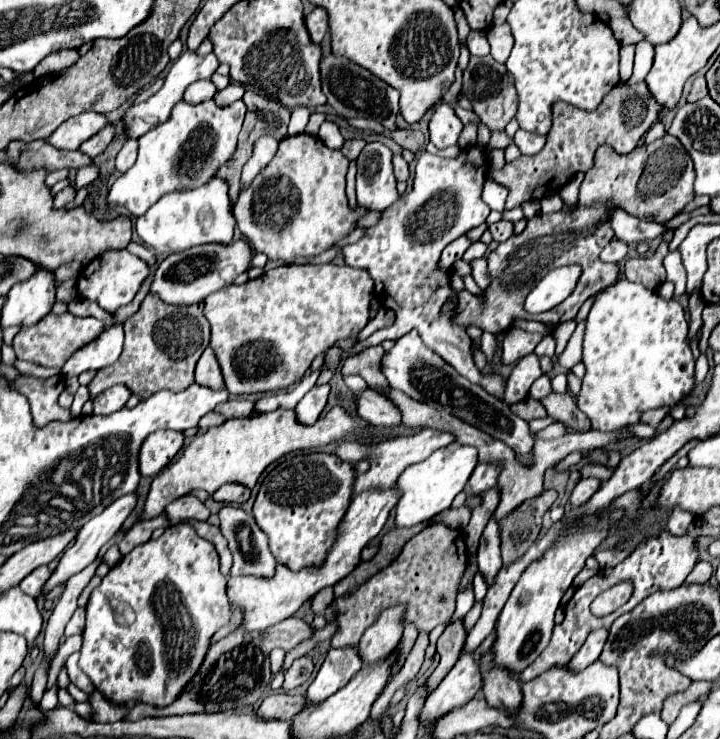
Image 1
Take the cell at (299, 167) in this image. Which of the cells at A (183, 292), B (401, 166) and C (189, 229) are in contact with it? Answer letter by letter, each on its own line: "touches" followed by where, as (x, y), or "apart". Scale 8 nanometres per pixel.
A: touches (248, 244)
B: apart
C: touches (233, 216)

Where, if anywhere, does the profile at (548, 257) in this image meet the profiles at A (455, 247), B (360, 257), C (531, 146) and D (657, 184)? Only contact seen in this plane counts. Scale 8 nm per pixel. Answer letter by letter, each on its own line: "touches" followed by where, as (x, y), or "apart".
A: apart
B: touches (456, 313)
C: apart
D: touches (599, 201)

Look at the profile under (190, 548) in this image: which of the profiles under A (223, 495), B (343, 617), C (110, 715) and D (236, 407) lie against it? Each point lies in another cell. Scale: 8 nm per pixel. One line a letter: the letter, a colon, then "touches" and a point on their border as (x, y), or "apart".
A: apart
B: apart
C: touches (109, 701)
D: apart

